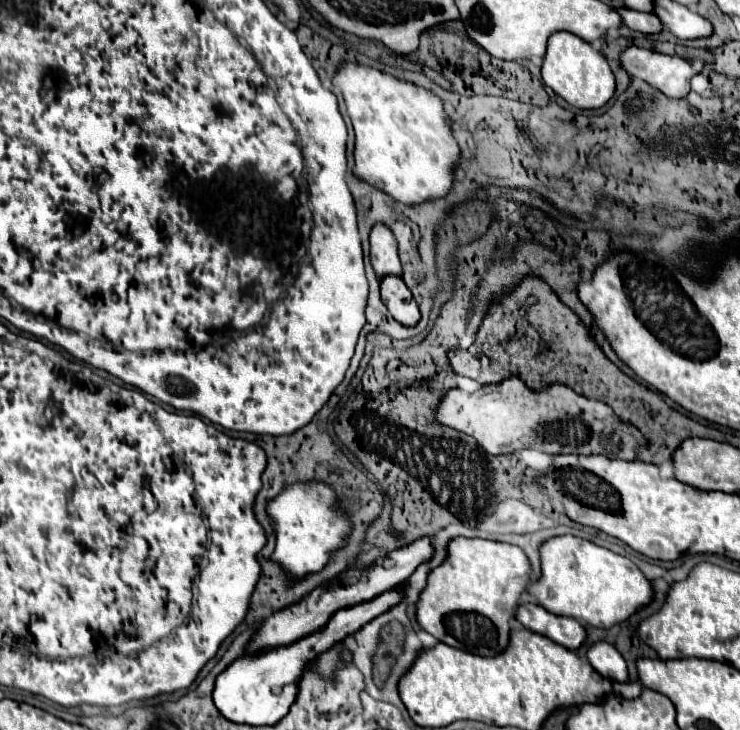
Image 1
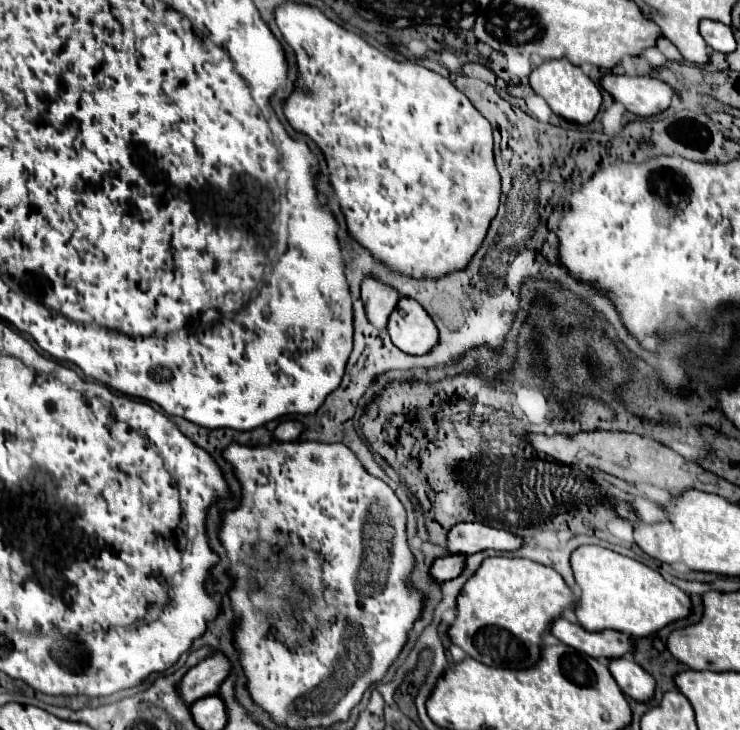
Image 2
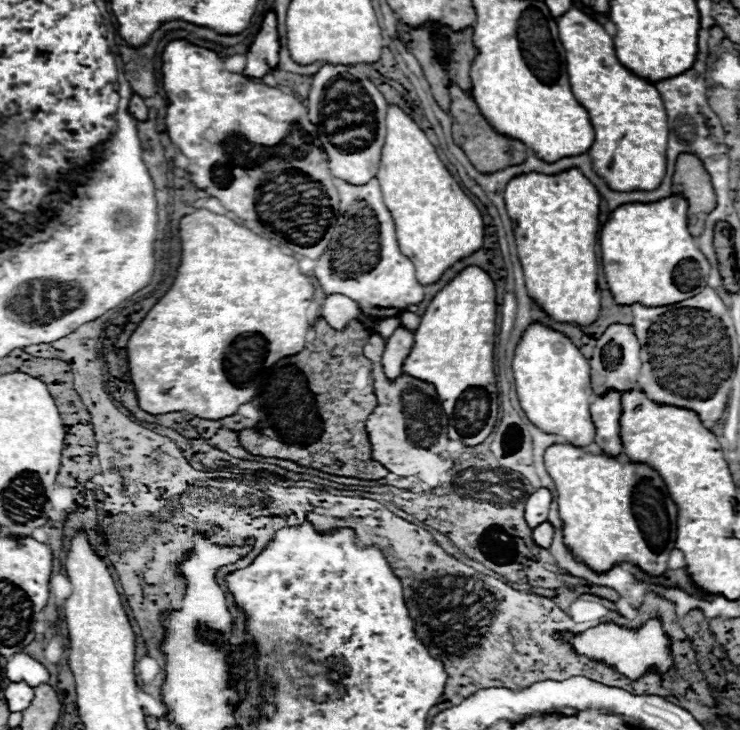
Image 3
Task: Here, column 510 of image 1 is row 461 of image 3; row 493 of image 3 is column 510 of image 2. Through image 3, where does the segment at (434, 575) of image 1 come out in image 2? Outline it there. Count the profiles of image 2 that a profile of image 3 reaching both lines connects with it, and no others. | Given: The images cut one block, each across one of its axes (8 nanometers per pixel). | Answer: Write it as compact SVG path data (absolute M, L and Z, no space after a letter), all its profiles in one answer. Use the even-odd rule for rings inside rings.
M492 556L486 558L474 576L462 586L460 594L456 596L456 618L448 628L448 638L452 644L460 646L470 658L500 668L530 668L540 658L540 644L542 632L546 632L556 620L562 610L572 602L572 592L564 584L562 576L538 562L526 558L506 558L506 556Z

